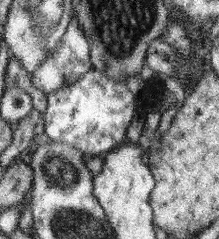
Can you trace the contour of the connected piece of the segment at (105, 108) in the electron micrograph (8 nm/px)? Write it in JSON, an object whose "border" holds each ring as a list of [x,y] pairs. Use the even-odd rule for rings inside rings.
{"border":[[[90,69],[72,85],[55,89],[46,95],[47,108],[42,113],[45,132],[53,141],[67,143],[79,149],[87,158],[103,156],[127,142],[128,127],[138,115],[137,96],[125,82],[110,78],[100,70]]]}

